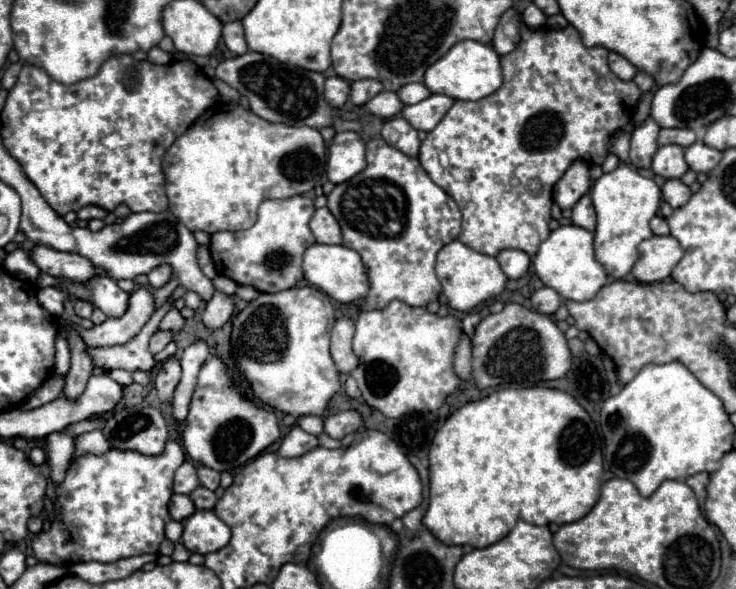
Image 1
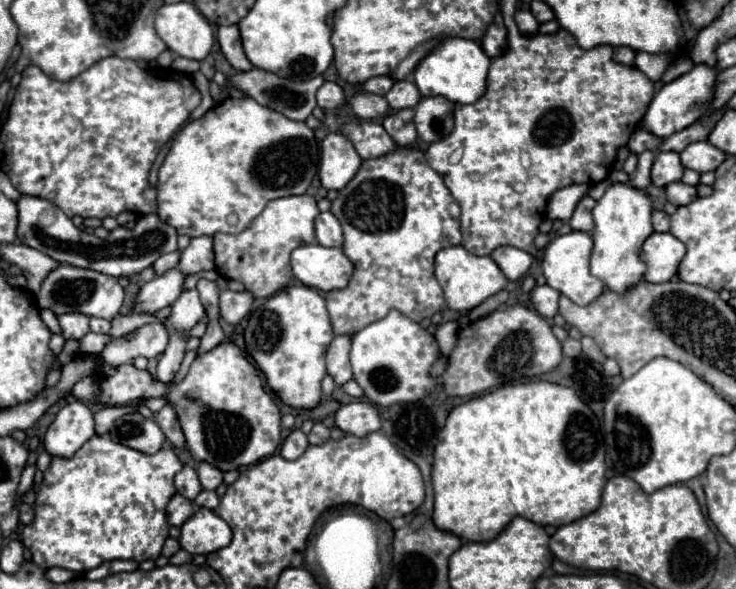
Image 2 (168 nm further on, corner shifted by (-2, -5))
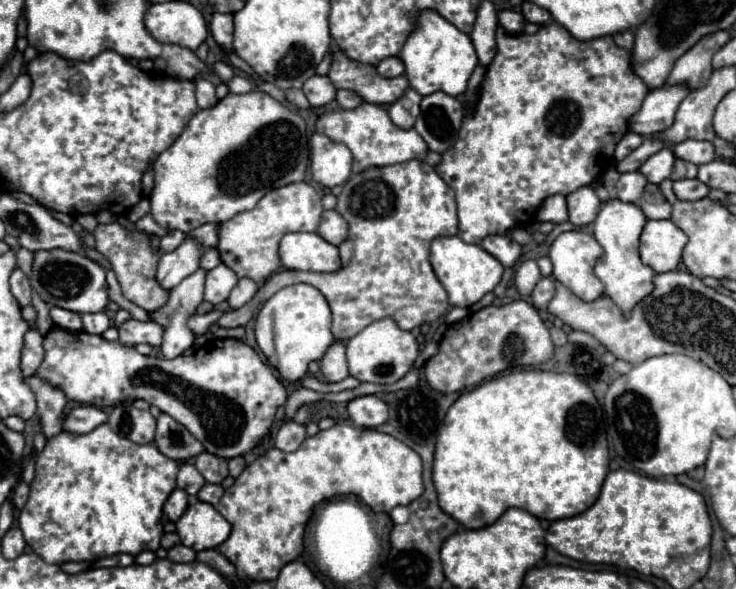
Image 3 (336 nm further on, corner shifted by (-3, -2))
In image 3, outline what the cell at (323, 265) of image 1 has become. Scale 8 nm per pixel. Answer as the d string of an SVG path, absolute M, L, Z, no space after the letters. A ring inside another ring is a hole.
M290 232L280 240L280 264L288 270L336 272L340 270L338 248L316 232Z

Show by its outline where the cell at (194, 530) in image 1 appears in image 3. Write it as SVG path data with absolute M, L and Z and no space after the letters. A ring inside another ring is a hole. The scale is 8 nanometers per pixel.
M200 500L188 506L182 518L176 522L180 542L196 552L220 546L228 538L230 530L230 522L220 516L214 506Z

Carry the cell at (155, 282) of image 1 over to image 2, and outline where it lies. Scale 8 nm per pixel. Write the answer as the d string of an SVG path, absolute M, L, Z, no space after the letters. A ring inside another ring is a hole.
M175 251L175 253L167 253L167 255L161 255L161 257L155 261L155 265L153 265L155 275L159 277L159 275L163 275L163 273L175 269L177 263L179 263L179 251Z

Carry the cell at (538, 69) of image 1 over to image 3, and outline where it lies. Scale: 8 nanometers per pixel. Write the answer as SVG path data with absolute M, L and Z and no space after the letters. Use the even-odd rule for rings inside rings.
M548 22L536 34L504 34L504 30L498 30L496 46L498 46L496 56L490 62L490 66L486 68L486 76L480 84L478 102L472 106L470 114L464 118L464 126L460 130L460 138L456 140L456 146L452 146L452 150L446 150L442 154L442 162L436 166L436 172L440 174L440 178L456 192L458 220L460 220L458 236L468 244L478 244L486 236L506 234L508 228L524 224L530 218L526 214L526 210L538 210L538 206L542 204L544 198L548 198L552 194L570 194L570 192L578 190L580 186L594 182L604 172L606 162L614 156L614 148L620 142L620 138L628 132L628 118L632 114L636 114L636 110L640 110L642 100L648 94L648 88L644 86L644 82L640 82L640 78L636 78L636 74L632 72L632 66L630 66L632 52L616 46L612 36L602 36L602 38L594 38L588 42L580 42L580 40L572 38L568 34L568 30L564 30L560 24Z

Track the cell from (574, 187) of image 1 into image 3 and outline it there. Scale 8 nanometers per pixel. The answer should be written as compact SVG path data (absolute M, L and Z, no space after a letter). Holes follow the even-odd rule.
M554 194L554 196L546 198L540 204L538 212L536 212L536 220L540 220L540 222L554 222L554 224L566 222L568 220L568 210L566 210L564 196L562 194Z

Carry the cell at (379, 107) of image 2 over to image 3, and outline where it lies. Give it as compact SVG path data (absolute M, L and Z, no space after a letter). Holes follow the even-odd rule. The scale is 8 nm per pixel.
M338 90L336 92L336 102L340 104L340 108L356 108L358 104L362 104L362 98L356 96L350 90Z

